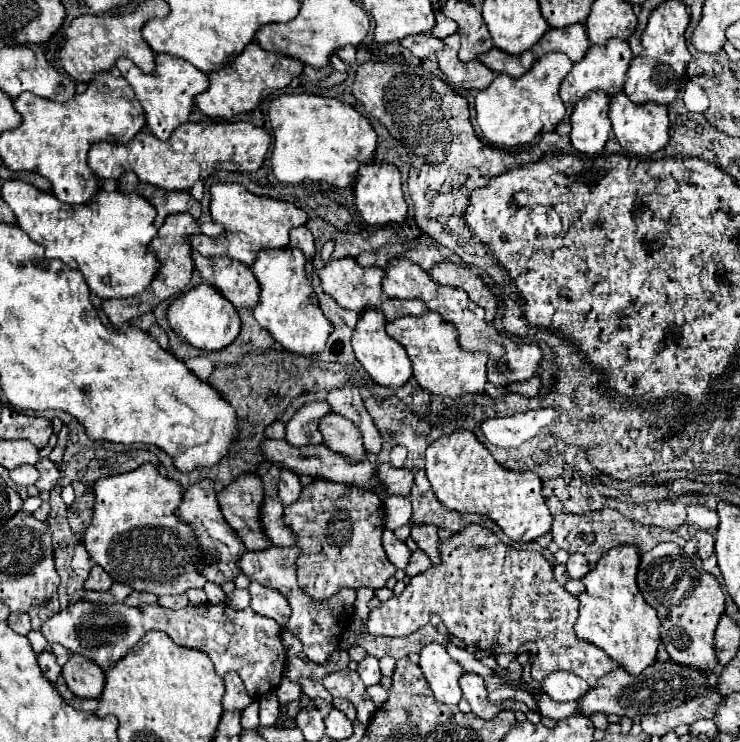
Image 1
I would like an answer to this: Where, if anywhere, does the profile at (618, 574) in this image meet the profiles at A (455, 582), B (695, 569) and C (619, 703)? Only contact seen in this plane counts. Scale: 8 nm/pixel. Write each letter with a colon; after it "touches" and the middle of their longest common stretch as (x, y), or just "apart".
A: touches (589, 641)
B: touches (645, 599)
C: touches (636, 675)

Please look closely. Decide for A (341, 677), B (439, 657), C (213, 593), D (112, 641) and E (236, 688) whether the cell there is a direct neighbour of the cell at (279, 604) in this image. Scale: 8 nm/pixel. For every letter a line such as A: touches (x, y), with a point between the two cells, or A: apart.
A: apart
B: apart
C: apart
D: touches (266, 617)
E: apart

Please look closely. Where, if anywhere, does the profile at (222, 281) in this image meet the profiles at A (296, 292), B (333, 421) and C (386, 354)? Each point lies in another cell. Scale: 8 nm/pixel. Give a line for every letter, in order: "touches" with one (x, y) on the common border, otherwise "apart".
A: touches (259, 285)
B: apart
C: apart

